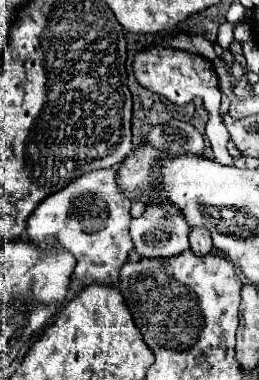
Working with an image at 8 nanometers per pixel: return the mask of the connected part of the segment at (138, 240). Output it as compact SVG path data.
M152 201L146 205L146 211L138 219L132 219L130 223L130 237L140 257L172 257L176 253L186 251L190 247L188 233L190 227L186 223L186 217L174 203Z

